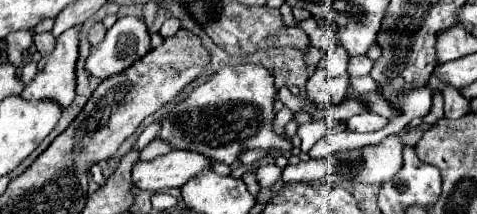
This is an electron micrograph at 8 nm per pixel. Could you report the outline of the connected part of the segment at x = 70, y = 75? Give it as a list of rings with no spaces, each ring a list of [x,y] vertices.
[[[73,26],[57,38],[57,46],[51,56],[43,56],[37,64],[35,80],[21,92],[27,100],[49,98],[67,108],[75,98],[75,64],[79,58],[79,32],[81,26]]]

